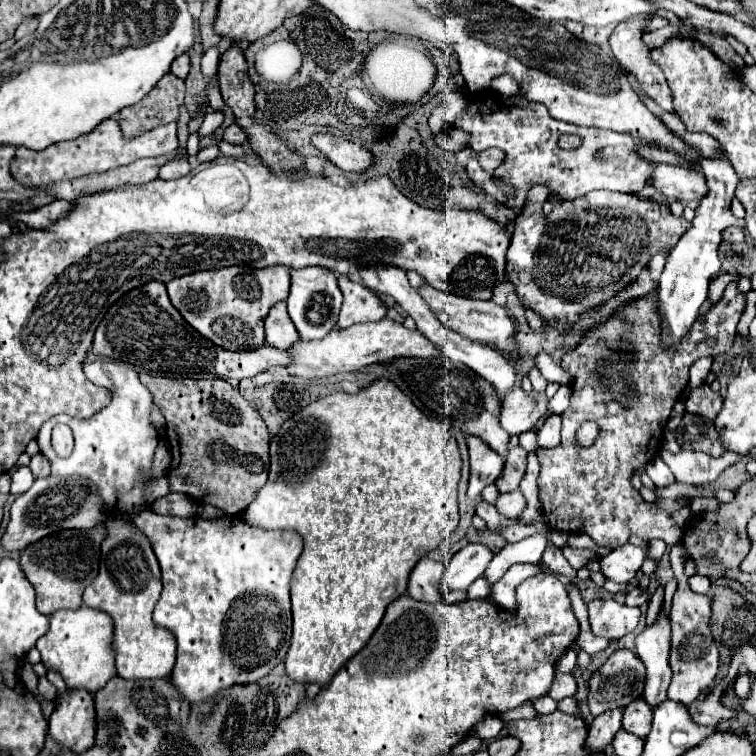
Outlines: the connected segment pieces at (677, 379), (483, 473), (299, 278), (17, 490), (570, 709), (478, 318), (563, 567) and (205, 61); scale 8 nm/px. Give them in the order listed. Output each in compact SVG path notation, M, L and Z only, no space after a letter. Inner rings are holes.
M731 282L731 284L727 284L723 298L721 298L713 308L711 308L711 312L709 312L703 320L697 320L697 322L695 322L695 326L691 328L689 338L683 340L683 342L679 342L679 344L675 344L675 346L671 346L669 350L663 350L663 348L659 346L659 322L655 322L655 296L647 296L647 298L637 300L635 304L623 308L623 310L621 310L617 316L613 316L605 326L599 326L597 330L589 332L589 334L581 340L581 344L579 344L575 350L563 354L561 368L565 368L565 370L573 376L573 394L571 394L571 404L569 404L569 408L561 414L561 420L563 420L563 428L561 428L561 444L559 444L557 448L551 448L551 450L539 450L539 452L537 452L537 458L539 458L539 464L541 464L541 472L539 472L539 480L537 480L537 482L539 482L539 500L541 500L541 504L543 504L543 518L545 518L545 524L547 524L549 530L581 532L581 534L591 536L593 542L595 542L597 546L607 546L607 544L611 544L613 548L619 546L619 544L625 544L627 538L629 538L631 534L635 534L635 536L639 536L639 538L643 538L643 540L661 538L661 540L665 540L669 546L673 546L675 542L679 542L679 538L683 536L683 530L681 530L681 528L671 520L671 516L669 516L669 514L667 514L659 504L641 502L641 494L631 486L629 480L631 480L631 476L633 476L633 472L635 472L637 468L641 468L641 466L645 466L647 462L651 462L651 460L655 458L655 454L659 452L659 448L661 448L661 442L659 442L659 440L661 440L661 436L663 436L665 422L667 422L667 418L669 418L669 414L671 414L671 410L673 410L673 406L675 406L675 402L677 402L681 390L687 386L687 380L689 380L689 376L687 376L687 374L689 374L689 366L691 366L695 360L699 360L701 356L717 356L717 354L727 352L727 350L733 346L733 340L735 340L735 328L737 328L737 322L739 322L739 318L741 318L743 312L745 312L745 294L737 288L737 282ZM587 420L593 420L593 422L599 424L599 434L597 434L595 442L593 442L589 448L583 448L583 446L577 444L575 432L579 430L581 422L587 422Z
M465 436L467 448L469 448L469 462L471 462L471 478L469 478L469 500L477 498L481 490L489 484L493 484L501 470L503 470L503 458L491 450L479 436Z
M319 266L291 270L291 292L287 298L287 310L301 340L325 338L337 324L339 308L341 308L341 290L337 286L337 276L331 270L319 270Z
M29 466L19 468L19 470L11 476L11 494L23 494L25 490L31 488L33 480L35 480L35 478L33 478Z
M571 696L571 698L563 698L563 700L559 700L559 702L557 702L557 710L565 712L565 714L571 714L571 716L579 716L579 712L581 712L581 704L579 704L579 700L577 700L575 696Z
M425 284L423 288L419 288L419 294L423 296L423 300L431 306L433 302L433 312L437 314L437 318L457 330L459 334L467 336L469 340L475 340L475 342L485 342L485 344L493 344L497 346L501 352L513 352L513 344L515 344L515 332L517 332L517 326L515 322L507 316L507 310L495 302L481 302L481 300L469 300L469 298L461 298L461 296L455 296L455 294L447 294L443 290L435 290L431 288L429 284Z
M551 542L547 544L547 550L543 552L543 564L553 572L553 574L561 574L561 576L567 576L567 578L575 578L577 570L573 570L565 556L561 554L563 550L561 548L555 548Z
M213 46L201 58L201 72L207 74L207 76L215 76L217 74L217 64L219 64L219 48Z

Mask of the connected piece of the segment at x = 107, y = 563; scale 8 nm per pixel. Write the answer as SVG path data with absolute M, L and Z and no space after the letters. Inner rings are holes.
M109 518L105 522L107 538L101 546L99 576L83 592L83 604L107 612L113 618L113 652L117 674L125 680L167 678L175 664L175 638L157 628L151 620L153 606L161 594L159 562L147 536L131 520Z

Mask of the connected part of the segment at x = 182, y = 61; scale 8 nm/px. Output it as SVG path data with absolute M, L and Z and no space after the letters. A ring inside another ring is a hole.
M183 54L183 56L179 56L173 64L171 64L171 74L175 74L177 78L181 78L181 80L185 80L187 78L187 74L189 74L189 56L187 54Z

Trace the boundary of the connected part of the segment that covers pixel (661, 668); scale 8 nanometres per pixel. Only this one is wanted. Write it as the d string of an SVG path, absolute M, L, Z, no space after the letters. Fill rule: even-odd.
M661 608L655 624L645 626L635 636L635 652L647 668L643 700L649 702L651 708L655 708L659 702L667 698L667 688L671 682L669 650L671 650L671 622L669 614L665 614Z

